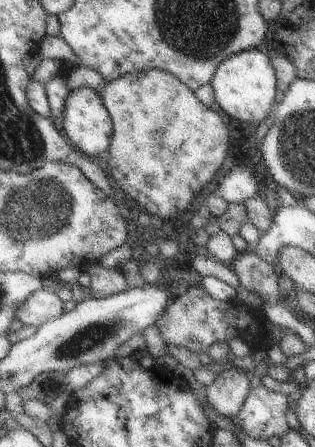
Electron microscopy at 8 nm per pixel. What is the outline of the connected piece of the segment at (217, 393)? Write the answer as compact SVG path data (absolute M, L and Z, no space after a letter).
M228 366L207 386L205 398L222 416L236 416L252 389L250 381L243 370Z

